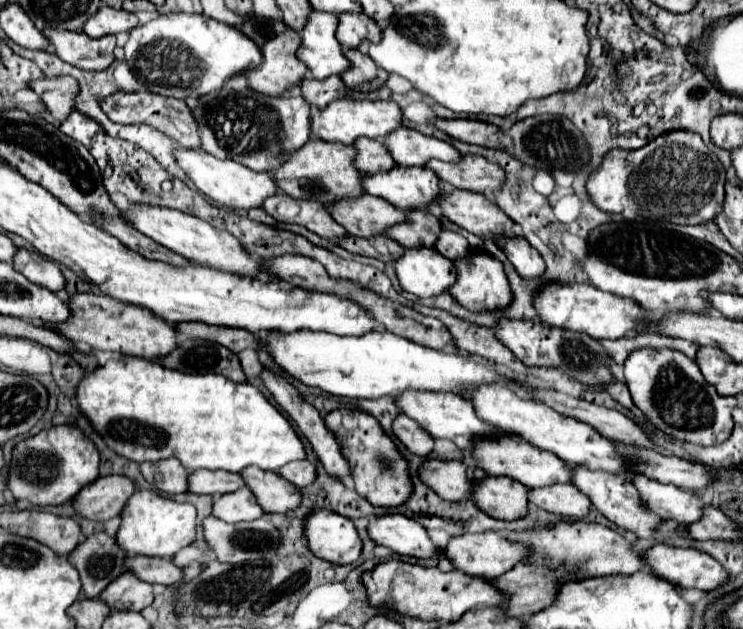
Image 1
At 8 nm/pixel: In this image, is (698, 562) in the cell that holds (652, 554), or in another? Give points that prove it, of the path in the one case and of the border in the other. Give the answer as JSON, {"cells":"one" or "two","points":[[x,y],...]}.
{"cells":"one","points":[[675,560]]}

